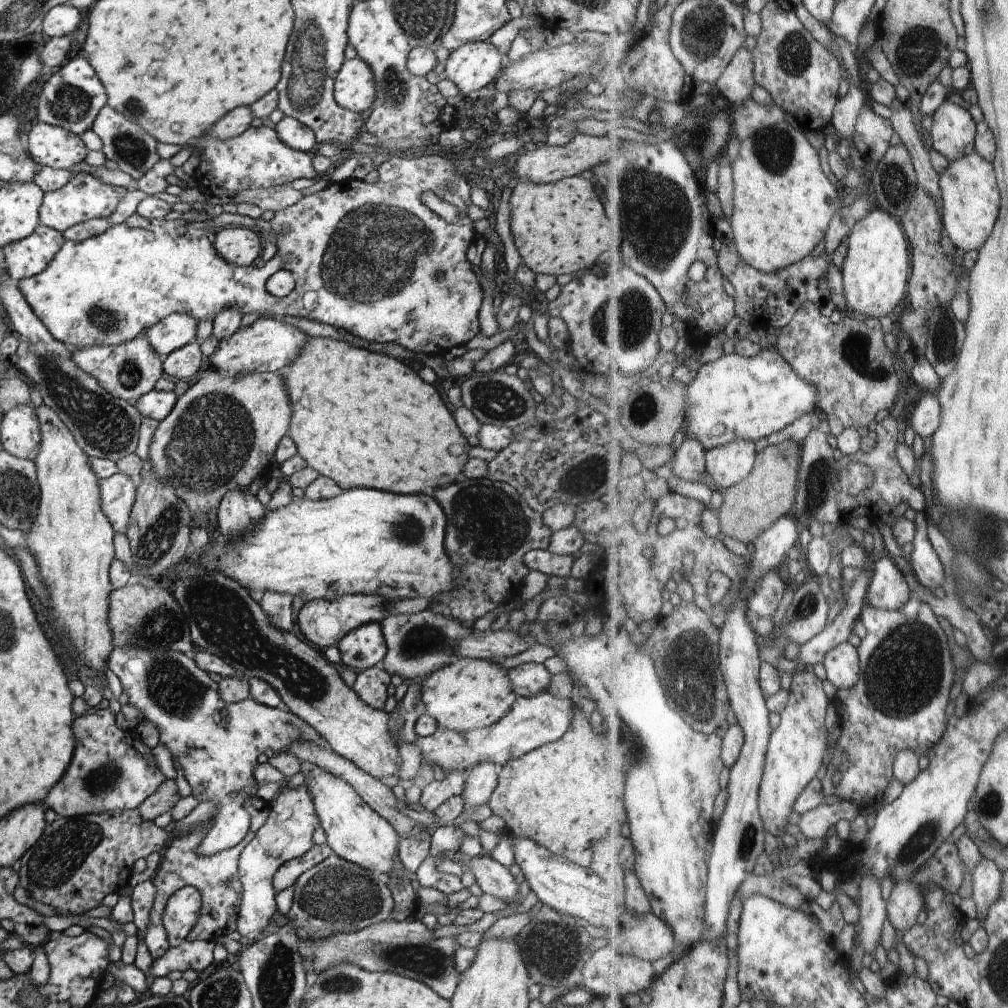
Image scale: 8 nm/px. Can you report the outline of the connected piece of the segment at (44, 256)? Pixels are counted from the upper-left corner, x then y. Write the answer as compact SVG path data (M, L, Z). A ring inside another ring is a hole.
M39 225L28 238L2 248L8 276L17 283L41 274L54 259L64 242L62 233Z

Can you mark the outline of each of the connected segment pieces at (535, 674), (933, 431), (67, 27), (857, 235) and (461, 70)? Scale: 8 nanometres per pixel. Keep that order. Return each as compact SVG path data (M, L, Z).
M520 664L507 670L512 691L517 697L532 697L548 691L551 674L543 664Z
M930 392L909 418L913 429L923 439L934 437L942 427L944 408L938 392Z
M59 5L50 10L41 24L40 30L44 35L62 37L72 35L82 22L81 12L71 5Z
M873 209L858 222L848 238L849 251L843 265L847 308L867 317L892 314L908 296L914 275L914 250L907 229L899 217L886 209Z
M479 41L467 43L451 52L445 64L445 71L448 80L452 80L459 88L462 96L476 96L481 92L486 92L496 83L496 76L502 70L502 54L491 44L490 41Z

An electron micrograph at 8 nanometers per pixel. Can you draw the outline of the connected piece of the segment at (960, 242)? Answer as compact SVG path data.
M980 152L970 154L941 174L944 190L945 224L949 236L964 253L984 249L995 232L1003 214L1003 193L1000 187L997 167Z

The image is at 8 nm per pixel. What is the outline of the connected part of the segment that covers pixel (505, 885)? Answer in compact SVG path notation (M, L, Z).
M486 854L472 857L472 860L466 862L465 868L474 873L476 884L483 894L504 900L507 906L518 898L519 886L509 868L505 868L492 857Z

